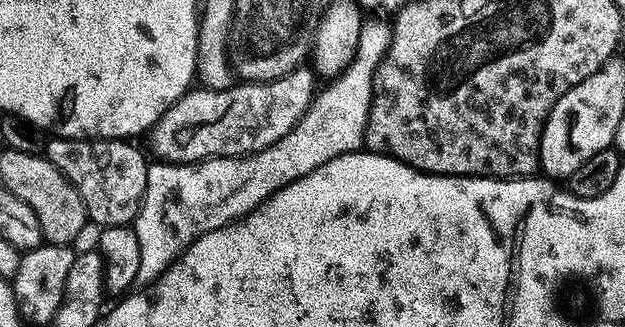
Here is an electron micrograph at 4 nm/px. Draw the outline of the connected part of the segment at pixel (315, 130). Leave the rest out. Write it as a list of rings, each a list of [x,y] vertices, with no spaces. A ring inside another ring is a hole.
[[[363,30],[359,34],[353,63],[348,64],[340,76],[332,77],[322,92],[320,89],[314,95],[300,122],[290,132],[283,134],[279,142],[263,150],[250,152],[248,156],[215,156],[212,160],[198,160],[196,164],[150,163],[141,209],[137,211],[137,219],[131,225],[139,238],[136,287],[142,289],[156,284],[157,279],[177,261],[178,256],[203,234],[241,219],[279,189],[311,174],[311,170],[319,170],[323,162],[331,162],[331,158],[339,158],[343,154],[362,151],[365,127],[369,121],[367,104],[357,97],[361,92],[360,86],[345,84],[345,80],[359,79],[359,64],[367,63],[372,56],[380,57],[382,52],[383,44],[372,40],[369,32]],[[340,88],[341,97],[333,100],[333,95]],[[344,120],[341,133],[333,132],[333,124],[341,124]]]

